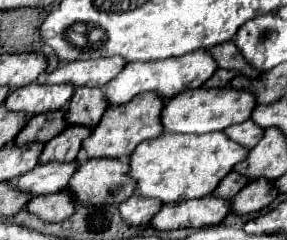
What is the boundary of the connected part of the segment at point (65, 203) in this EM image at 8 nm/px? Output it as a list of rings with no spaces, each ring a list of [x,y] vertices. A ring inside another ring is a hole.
[[[67,190],[47,196],[35,196],[27,202],[25,210],[41,218],[43,222],[63,222],[75,212],[75,198]]]

